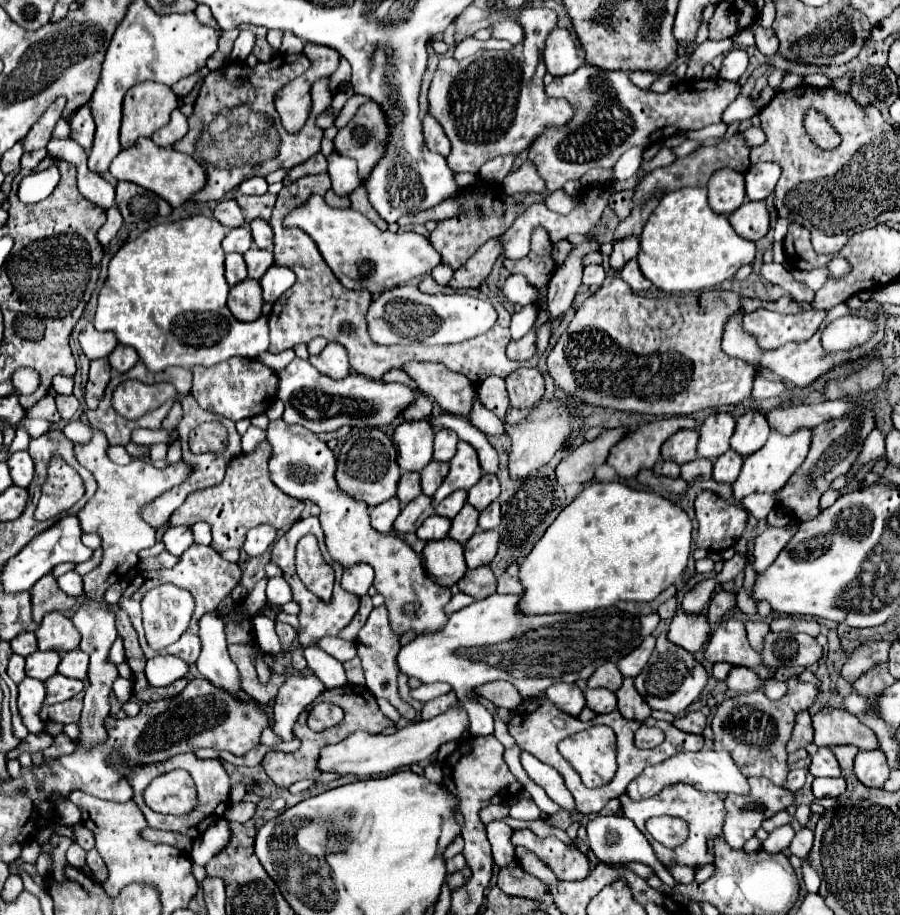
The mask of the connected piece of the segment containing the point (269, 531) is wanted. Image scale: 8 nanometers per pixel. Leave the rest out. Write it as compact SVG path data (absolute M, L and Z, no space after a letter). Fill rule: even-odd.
M258 525L258 527L250 529L250 533L246 535L244 551L250 557L260 557L260 555L264 555L266 551L272 549L276 537L278 537L278 531L274 527L270 527L270 525Z

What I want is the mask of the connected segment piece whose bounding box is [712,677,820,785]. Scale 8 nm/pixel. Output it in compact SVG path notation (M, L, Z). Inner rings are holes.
M798 677L786 681L788 693L780 701L770 701L760 689L754 693L744 693L724 699L712 717L714 731L714 751L728 751L738 767L744 769L748 777L760 775L770 779L774 785L784 785L788 769L786 743L792 735L796 715L812 707L818 697L818 687L812 683L802 683Z

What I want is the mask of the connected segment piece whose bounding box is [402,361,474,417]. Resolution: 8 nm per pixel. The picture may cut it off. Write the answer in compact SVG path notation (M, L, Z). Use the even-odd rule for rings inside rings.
M408 361L402 369L418 383L426 395L434 397L444 411L468 417L474 387L464 375L446 369L442 363L426 361Z

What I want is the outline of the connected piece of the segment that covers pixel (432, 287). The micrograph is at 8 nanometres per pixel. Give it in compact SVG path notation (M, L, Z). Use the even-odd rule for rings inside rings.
M430 275L422 279L422 283L418 285L418 289L422 293L448 293L448 287L446 285L438 285Z

